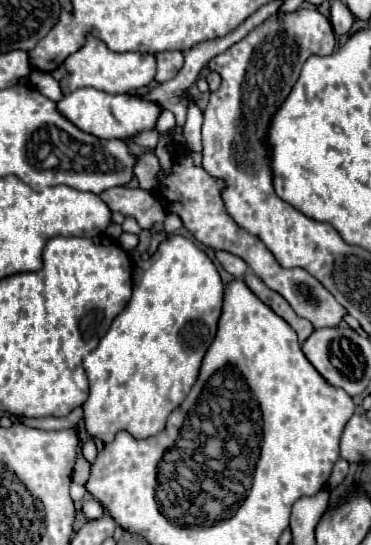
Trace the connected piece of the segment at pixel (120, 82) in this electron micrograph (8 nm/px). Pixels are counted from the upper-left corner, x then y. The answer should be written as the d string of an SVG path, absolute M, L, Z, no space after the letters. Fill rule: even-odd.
M86 35L84 45L76 53L66 57L64 67L66 67L68 75L60 81L62 91L76 91L80 87L94 87L98 91L120 95L120 93L138 91L138 89L146 87L156 75L154 55L148 55L148 53L114 53L94 35Z

